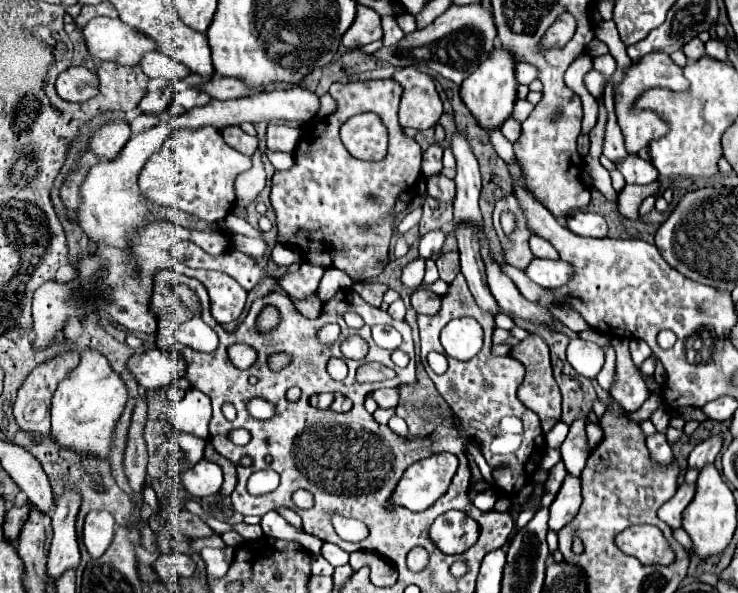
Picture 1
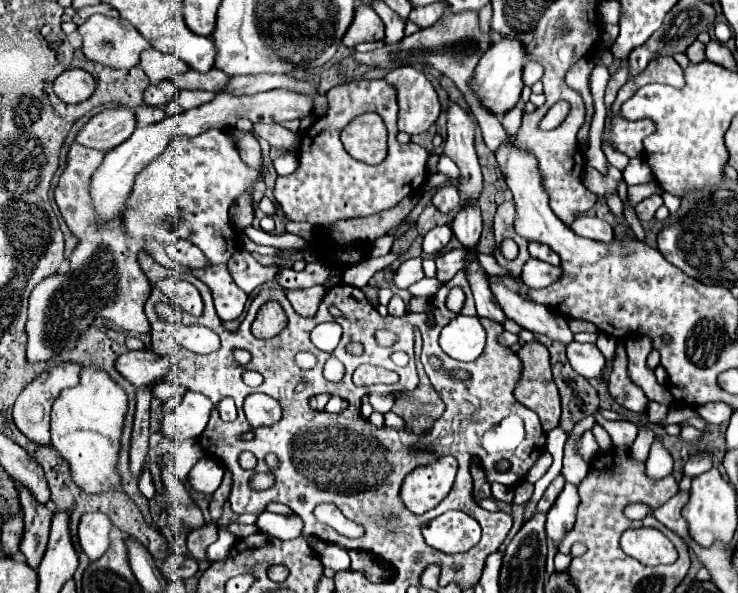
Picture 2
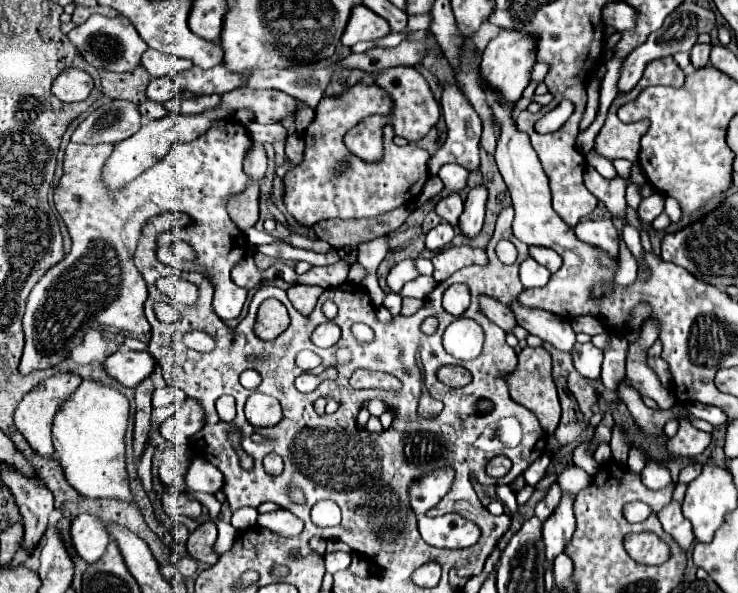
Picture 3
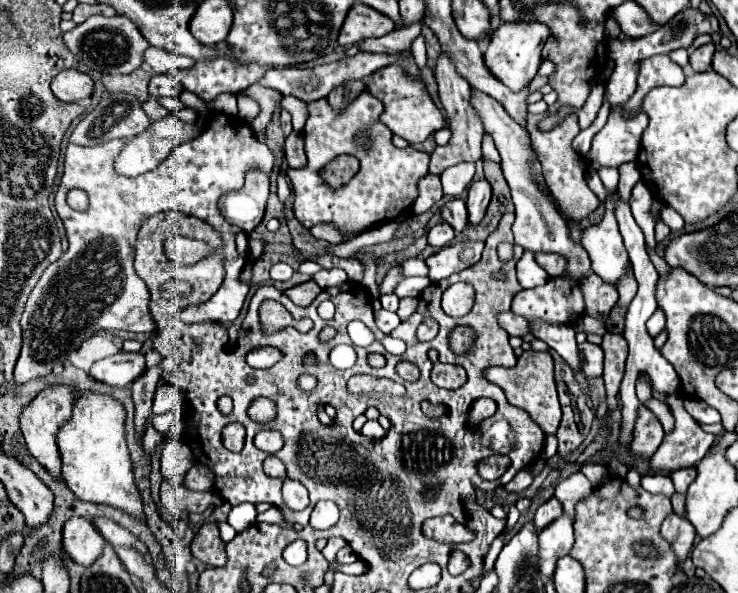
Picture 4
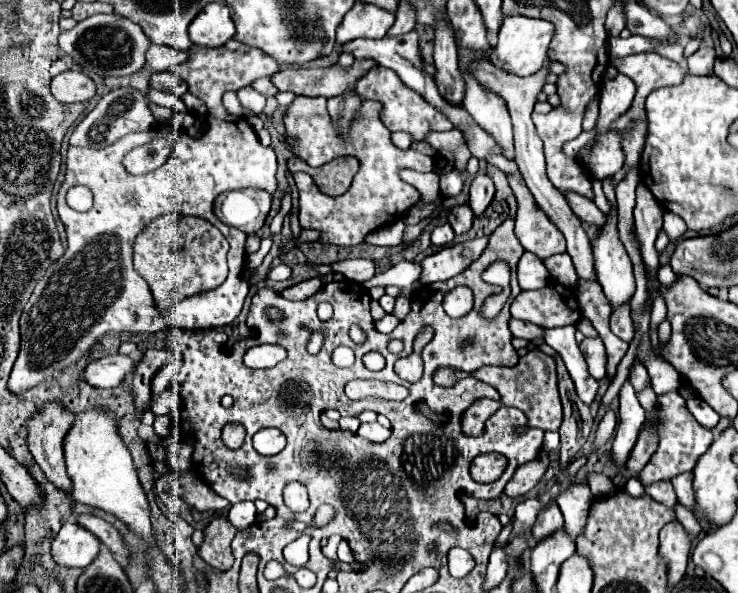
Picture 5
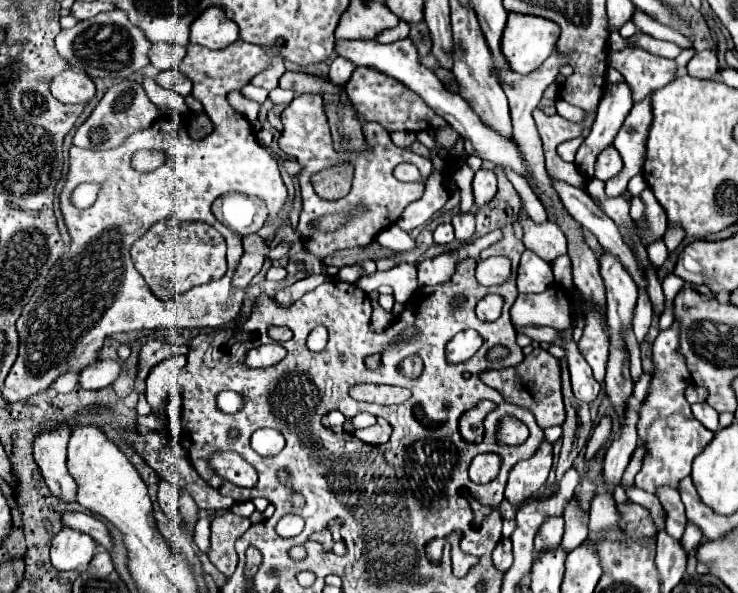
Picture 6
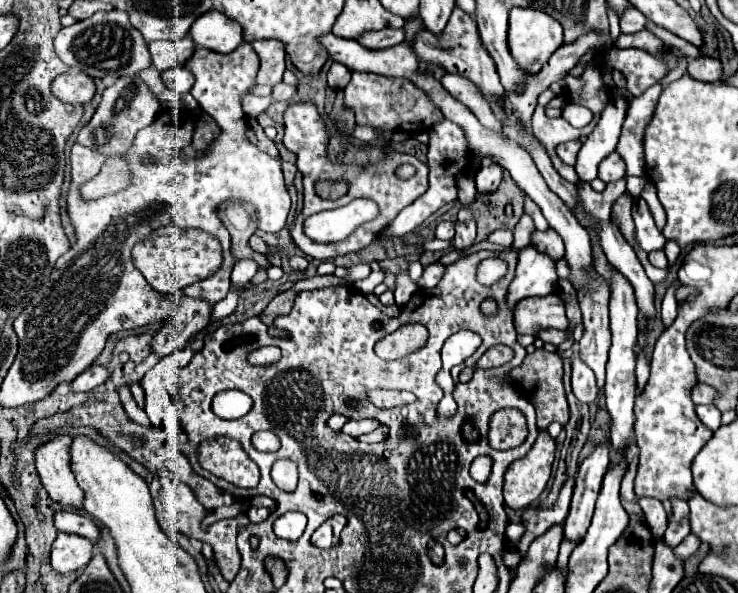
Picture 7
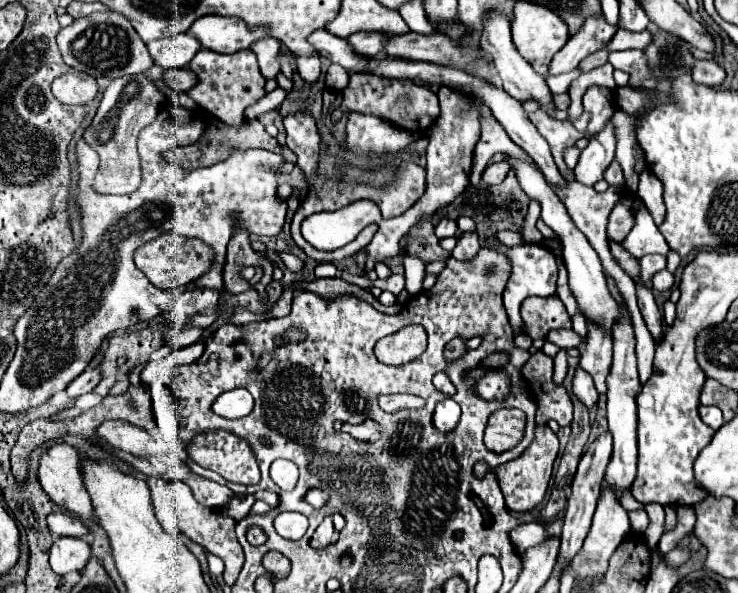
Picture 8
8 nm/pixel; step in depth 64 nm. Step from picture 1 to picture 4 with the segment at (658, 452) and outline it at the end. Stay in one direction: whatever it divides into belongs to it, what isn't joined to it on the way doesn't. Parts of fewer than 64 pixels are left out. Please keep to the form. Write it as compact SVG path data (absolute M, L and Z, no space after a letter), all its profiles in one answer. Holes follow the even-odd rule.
M664 474L642 476L642 488L650 494L662 494L662 496L672 496L674 494L674 484L672 484L670 476L664 476Z

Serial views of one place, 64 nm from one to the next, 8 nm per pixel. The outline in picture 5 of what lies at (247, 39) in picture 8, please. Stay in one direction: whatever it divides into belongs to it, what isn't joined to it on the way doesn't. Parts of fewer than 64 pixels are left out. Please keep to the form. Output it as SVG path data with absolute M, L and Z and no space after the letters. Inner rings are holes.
M206 4L206 8L192 20L190 24L190 40L198 46L218 48L232 40L236 34L236 26L230 18L230 10L226 4Z

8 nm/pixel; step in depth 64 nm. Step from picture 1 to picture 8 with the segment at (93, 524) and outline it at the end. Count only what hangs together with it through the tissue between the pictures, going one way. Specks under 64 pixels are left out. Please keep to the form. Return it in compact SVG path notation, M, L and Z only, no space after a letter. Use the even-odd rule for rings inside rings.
M56 538L50 548L50 568L60 576L68 572L82 572L88 558L90 546L80 538Z

